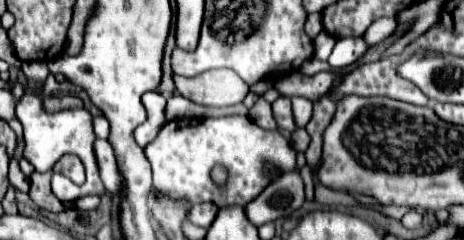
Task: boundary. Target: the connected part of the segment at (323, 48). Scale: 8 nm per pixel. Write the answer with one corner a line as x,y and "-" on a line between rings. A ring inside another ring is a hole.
321,31
321,33
313,39
313,43
315,43
315,59
327,61
329,55
331,55
331,51
333,51
333,47
335,47
335,39
329,37
329,33

